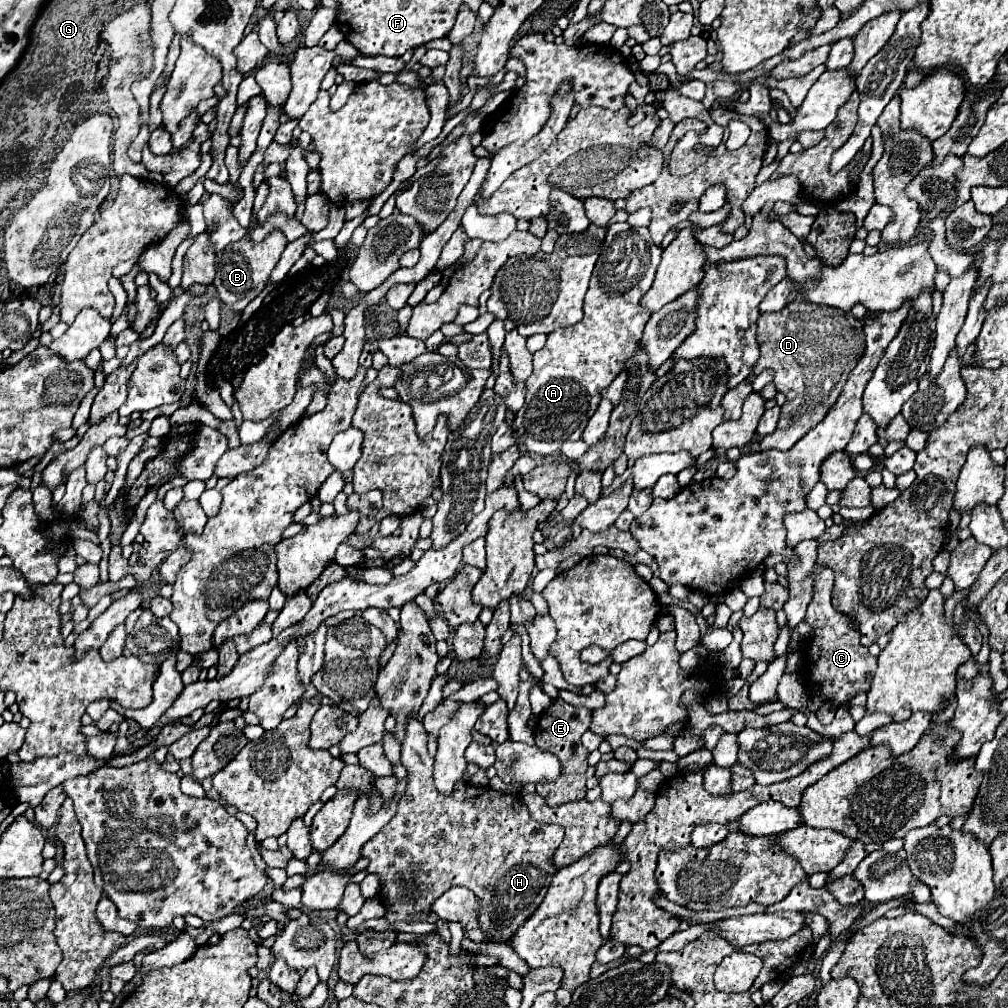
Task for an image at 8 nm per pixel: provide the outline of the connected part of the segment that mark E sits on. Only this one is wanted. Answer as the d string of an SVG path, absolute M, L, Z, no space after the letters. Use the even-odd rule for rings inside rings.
M560 697L540 715L538 725L534 729L536 735L536 745L540 749L550 749L560 761L562 761L562 777L550 785L538 785L536 791L546 799L550 807L558 807L562 803L578 801L586 797L586 769L588 769L588 751L582 745L582 735L590 729L592 725L592 711L584 707L574 707L562 701Z

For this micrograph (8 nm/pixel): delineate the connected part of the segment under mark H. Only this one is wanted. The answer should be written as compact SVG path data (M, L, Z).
M410 719L406 727L406 737L402 741L402 765L408 769L406 791L398 801L396 815L384 825L378 835L374 835L364 847L362 855L370 859L368 873L376 873L382 881L380 899L386 907L388 921L408 921L410 917L430 913L430 905L452 885L462 885L474 891L482 899L480 907L480 927L486 937L500 943L502 937L510 937L534 907L542 903L552 875L558 871L552 863L556 847L564 839L564 829L558 825L544 825L530 817L522 797L500 793L490 787L472 787L468 783L458 783L450 797L442 797L434 789L432 781L432 757L426 751L426 731L422 723Z

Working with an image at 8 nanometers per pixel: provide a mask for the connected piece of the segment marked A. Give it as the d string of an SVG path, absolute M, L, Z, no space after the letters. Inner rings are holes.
M612 223L606 229L602 253L596 261L590 287L584 297L584 319L572 327L556 329L548 335L546 345L534 353L534 373L526 381L526 401L514 417L514 433L534 455L548 457L560 451L564 441L578 441L588 419L598 409L602 389L606 389L618 373L626 369L626 361L634 355L642 337L642 329L650 313L642 311L640 297L650 289L662 249L650 241L648 227L632 227L630 223Z

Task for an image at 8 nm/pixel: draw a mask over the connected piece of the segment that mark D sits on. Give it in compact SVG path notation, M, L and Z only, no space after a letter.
M798 297L776 313L760 313L760 359L756 361L752 377L762 369L774 369L774 385L786 395L778 427L762 439L762 449L788 451L828 415L850 369L854 369L866 349L864 323L856 323L854 317L850 317L850 321L852 323L844 323L844 317L836 317L834 309L808 303L804 297Z

